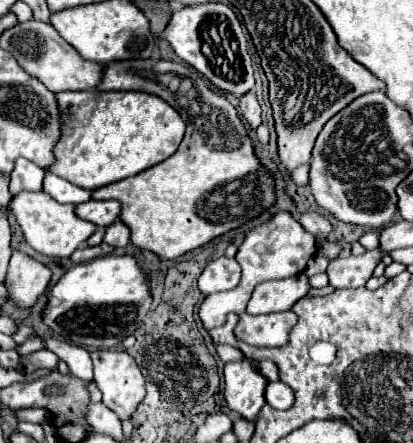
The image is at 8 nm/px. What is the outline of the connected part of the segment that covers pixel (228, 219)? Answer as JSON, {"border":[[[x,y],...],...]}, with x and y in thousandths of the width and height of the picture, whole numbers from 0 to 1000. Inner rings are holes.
{"border":[[[387,131],[266,140],[237,203],[334,203],[373,212],[407,230],[450,275],[450,307],[431,343],[402,366],[223,433],[228,451],[276,447],[295,456],[291,497],[315,510],[324,555],[363,564],[392,587],[416,587],[591,510],[663,465],[663,402],[620,352],[610,312],[571,257],[571,244],[562,235],[552,239],[547,217],[523,212],[470,153]],[[421,176],[426,199],[412,199],[407,185]],[[494,235],[518,235],[518,253],[494,248]],[[508,271],[513,280],[533,275],[533,316],[494,289]]]}

